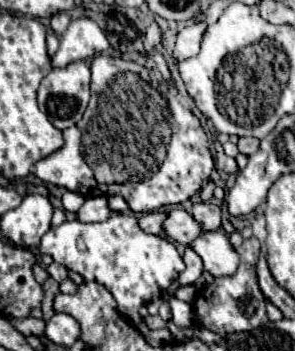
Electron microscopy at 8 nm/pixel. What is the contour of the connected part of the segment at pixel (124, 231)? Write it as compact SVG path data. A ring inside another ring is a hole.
M113 212L109 220L97 224L67 220L43 234L39 252L49 254L57 264L67 266L85 280L103 284L113 294L119 314L123 314L133 326L141 322L139 308L155 298L163 298L171 282L175 282L185 270L183 258L171 240L143 232L135 214L127 216L119 212Z

